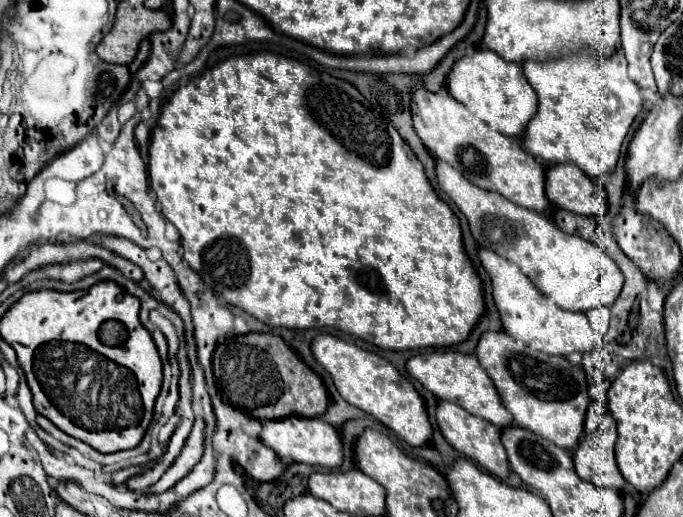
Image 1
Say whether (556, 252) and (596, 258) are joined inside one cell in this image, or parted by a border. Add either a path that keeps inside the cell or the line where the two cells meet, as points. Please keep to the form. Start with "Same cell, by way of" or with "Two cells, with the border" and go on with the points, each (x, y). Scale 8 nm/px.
Same cell, by way of (574, 255)

